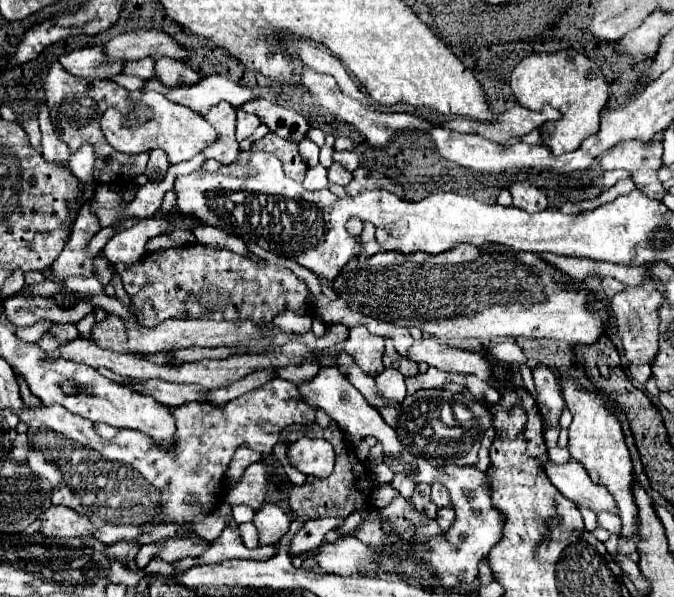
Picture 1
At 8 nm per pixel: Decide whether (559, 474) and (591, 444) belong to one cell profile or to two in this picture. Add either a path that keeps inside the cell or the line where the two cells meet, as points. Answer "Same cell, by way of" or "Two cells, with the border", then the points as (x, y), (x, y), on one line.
Two cells, with the border (571, 458), (579, 461), (585, 467), (585, 471), (587, 471), (589, 477), (595, 483), (604, 485), (607, 488), (607, 491), (615, 498), (618, 514)

